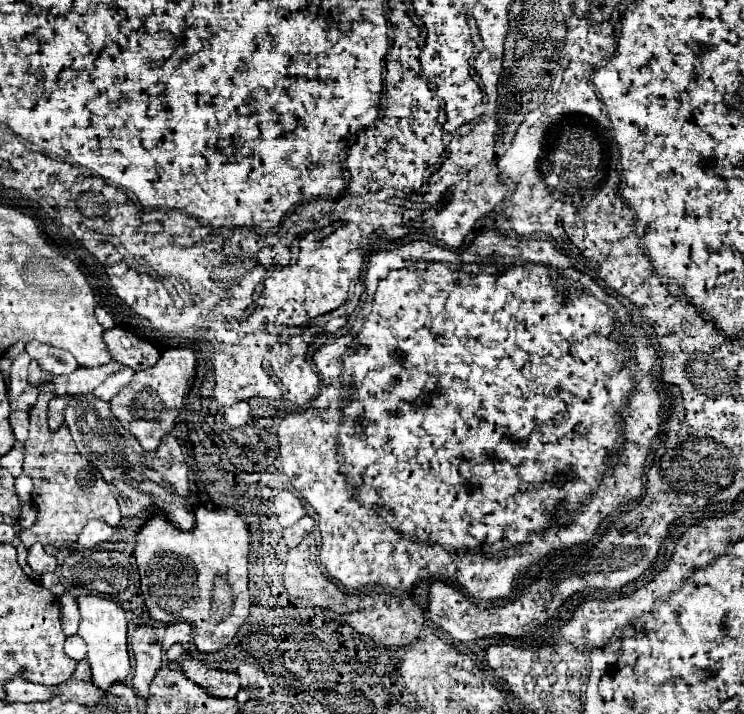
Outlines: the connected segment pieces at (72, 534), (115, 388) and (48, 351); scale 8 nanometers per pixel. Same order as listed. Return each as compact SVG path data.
M40 390L38 402L30 410L30 434L24 442L24 474L28 474L34 482L32 502L38 510L34 526L20 532L20 540L26 548L34 542L44 546L70 546L78 540L78 534L88 520L102 520L110 526L118 526L122 520L114 494L102 474L90 468L90 464L78 454L70 430L60 428L52 432L48 428L48 402L54 396L54 392Z
M124 367L120 372L109 376L103 382L103 389L96 389L93 393L97 398L109 402L123 387L128 385L134 375L134 370Z
M28 342L26 352L44 370L50 370L56 376L70 374L78 368L78 362L74 360L74 356L68 350L62 350L62 348L56 348L56 346L48 346L48 344L42 344L42 342Z

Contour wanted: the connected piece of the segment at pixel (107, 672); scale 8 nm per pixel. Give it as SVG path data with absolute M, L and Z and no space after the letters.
M80 596L76 602L82 618L78 636L84 638L84 642L88 644L86 660L92 668L92 680L98 688L106 692L112 684L124 682L132 670L126 650L126 614L114 600L102 596Z

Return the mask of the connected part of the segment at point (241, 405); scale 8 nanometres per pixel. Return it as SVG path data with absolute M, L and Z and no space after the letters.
M240 400L238 404L232 404L224 410L223 416L225 421L233 428L238 428L242 424L246 424L250 414L250 406L246 400Z

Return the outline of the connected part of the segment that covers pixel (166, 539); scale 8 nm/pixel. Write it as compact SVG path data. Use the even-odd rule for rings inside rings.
M198 506L196 508L196 526L194 530L190 532L180 532L178 528L174 528L170 522L162 520L162 518L152 518L150 522L146 522L142 526L142 530L138 532L138 540L136 540L136 562L138 562L138 572L140 572L140 578L142 578L142 596L144 596L144 602L146 602L146 608L150 612L150 616L158 622L174 622L174 620L184 620L188 622L192 628L194 628L194 642L196 642L196 648L202 652L202 654L210 654L210 652L218 652L222 648L228 646L228 630L238 630L236 636L244 630L250 628L250 578L246 578L246 550L250 548L250 537L248 528L246 528L246 522L232 510L232 508L214 508L214 510L208 510L206 506ZM214 580L230 580L230 596L234 596L234 604L230 604L230 612L222 612L222 616L218 616L218 612L214 612Z

